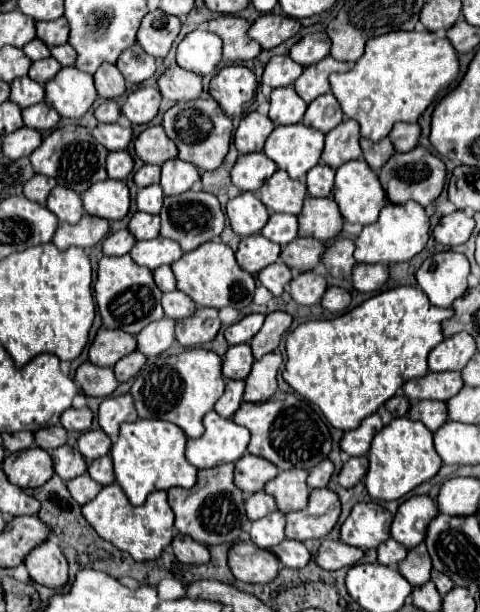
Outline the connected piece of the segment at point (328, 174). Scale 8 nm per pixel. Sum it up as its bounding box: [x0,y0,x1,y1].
[306,163,336,197]

